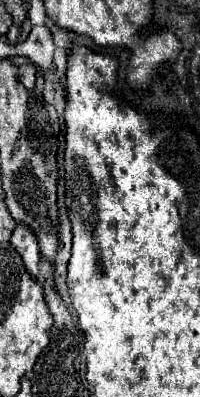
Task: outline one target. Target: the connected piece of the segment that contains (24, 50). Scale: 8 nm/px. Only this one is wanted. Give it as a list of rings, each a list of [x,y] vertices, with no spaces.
[[[32,26],[24,44],[16,46],[16,56],[28,56],[34,64],[42,66],[44,72],[52,64],[52,54],[54,54],[54,42],[46,26]]]

